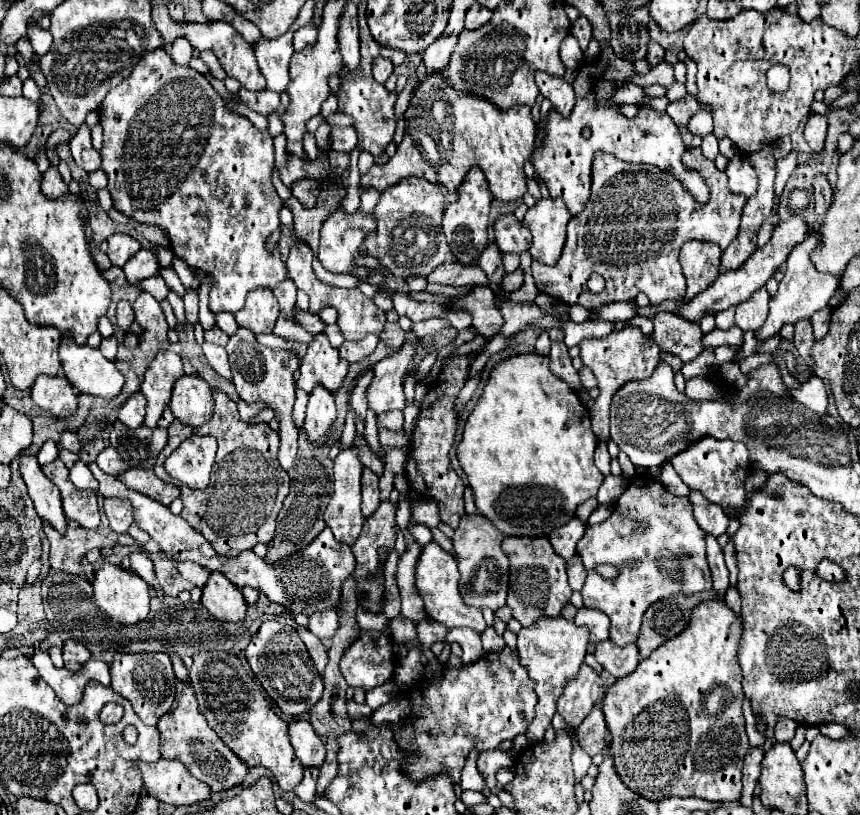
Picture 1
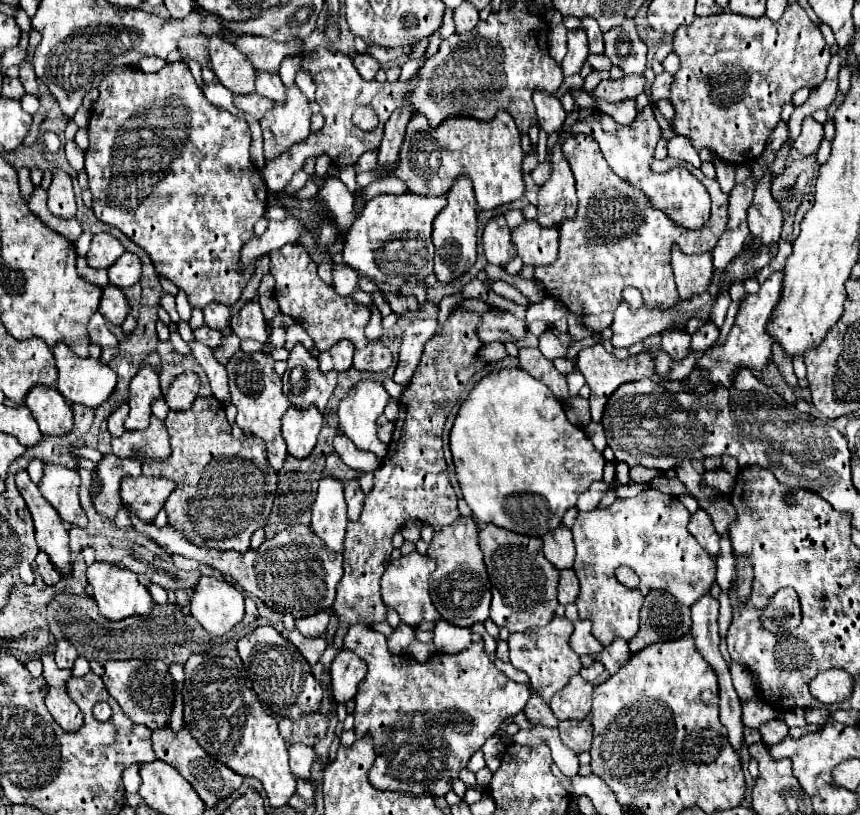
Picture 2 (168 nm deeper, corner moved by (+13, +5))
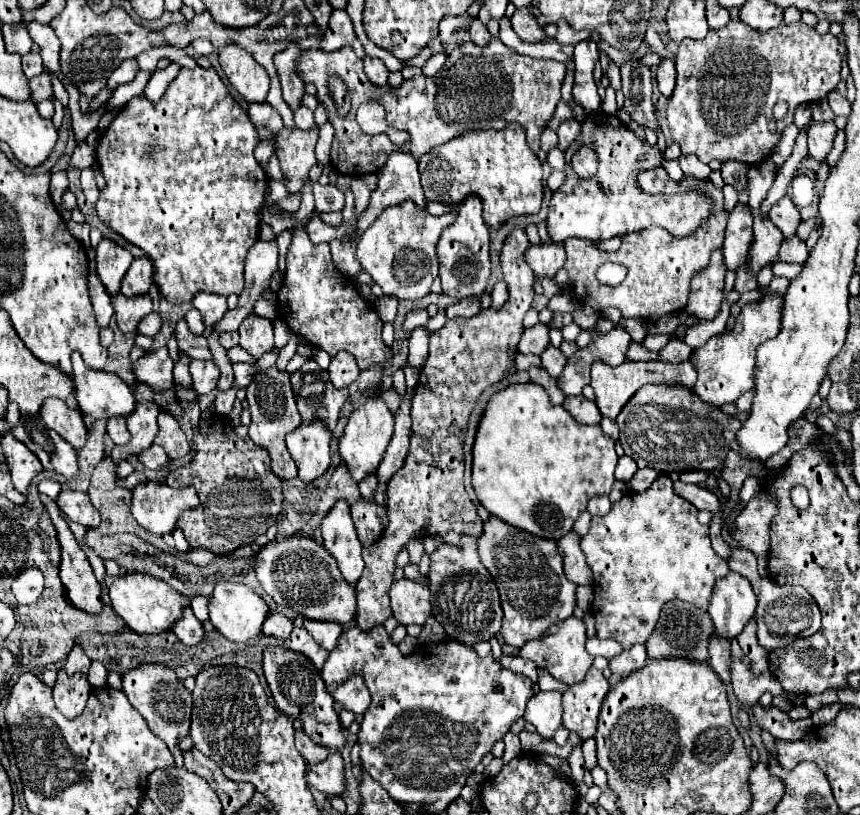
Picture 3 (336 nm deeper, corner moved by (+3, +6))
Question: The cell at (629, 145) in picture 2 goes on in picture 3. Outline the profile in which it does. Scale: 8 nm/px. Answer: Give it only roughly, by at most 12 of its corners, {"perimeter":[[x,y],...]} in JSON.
{"perimeter":[[590,114],[598,172],[566,164],[548,236],[592,242],[662,226],[690,236],[702,192],[652,196],[640,170],[662,162],[616,116]]}

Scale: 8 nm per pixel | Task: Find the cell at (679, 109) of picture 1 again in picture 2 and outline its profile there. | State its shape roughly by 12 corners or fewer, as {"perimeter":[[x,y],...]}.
{"perimeter":[[656,75],[652,83],[652,103],[670,99],[672,75]]}

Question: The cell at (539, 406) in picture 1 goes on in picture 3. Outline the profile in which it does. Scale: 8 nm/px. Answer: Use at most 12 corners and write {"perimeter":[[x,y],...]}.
{"perimeter":[[542,386],[484,410],[472,486],[510,526],[560,540],[618,462]]}

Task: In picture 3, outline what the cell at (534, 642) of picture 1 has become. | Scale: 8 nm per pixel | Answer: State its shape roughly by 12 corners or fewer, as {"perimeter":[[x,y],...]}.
{"perimeter":[[570,616],[520,656],[572,686],[592,666],[586,626]]}

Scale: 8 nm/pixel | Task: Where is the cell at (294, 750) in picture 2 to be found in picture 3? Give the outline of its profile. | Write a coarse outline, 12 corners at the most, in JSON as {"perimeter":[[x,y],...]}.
{"perimeter":[[340,752],[326,762],[310,766],[310,786],[326,796],[342,796],[346,790]]}

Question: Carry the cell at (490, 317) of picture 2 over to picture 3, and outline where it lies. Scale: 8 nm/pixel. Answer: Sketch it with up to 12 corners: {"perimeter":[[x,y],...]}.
{"perimeter":[[546,324],[524,330],[518,350],[540,356],[550,346]]}

